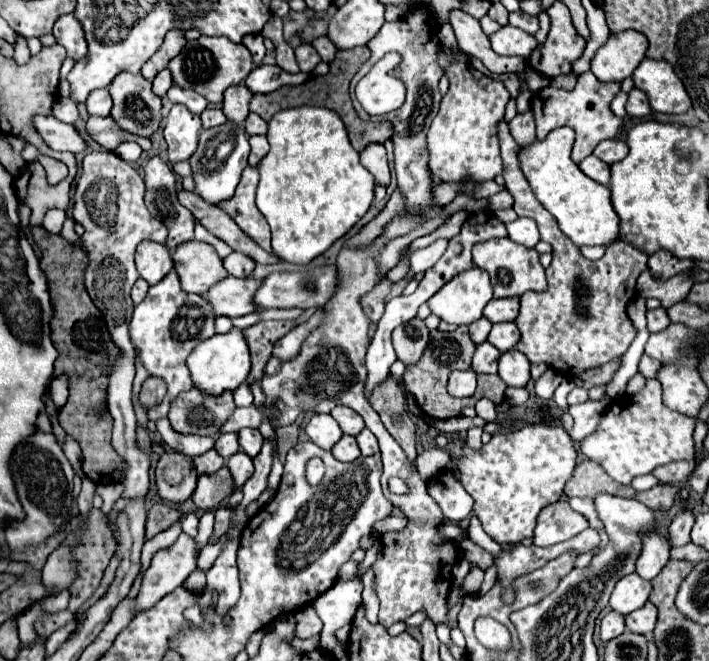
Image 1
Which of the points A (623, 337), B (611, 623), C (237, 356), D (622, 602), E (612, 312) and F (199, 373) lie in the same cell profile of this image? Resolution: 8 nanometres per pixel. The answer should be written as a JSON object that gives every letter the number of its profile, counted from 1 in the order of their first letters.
{"A":1,"B":2,"C":3,"D":4,"E":1,"F":3}

